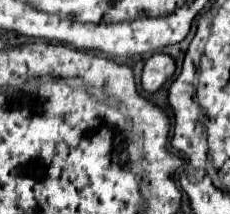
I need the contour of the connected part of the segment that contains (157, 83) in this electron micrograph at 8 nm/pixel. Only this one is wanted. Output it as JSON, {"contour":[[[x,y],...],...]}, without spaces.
{"contour":[[[155,53],[145,61],[141,73],[141,87],[147,93],[155,93],[161,85],[165,85],[175,73],[175,61],[165,53]]]}

